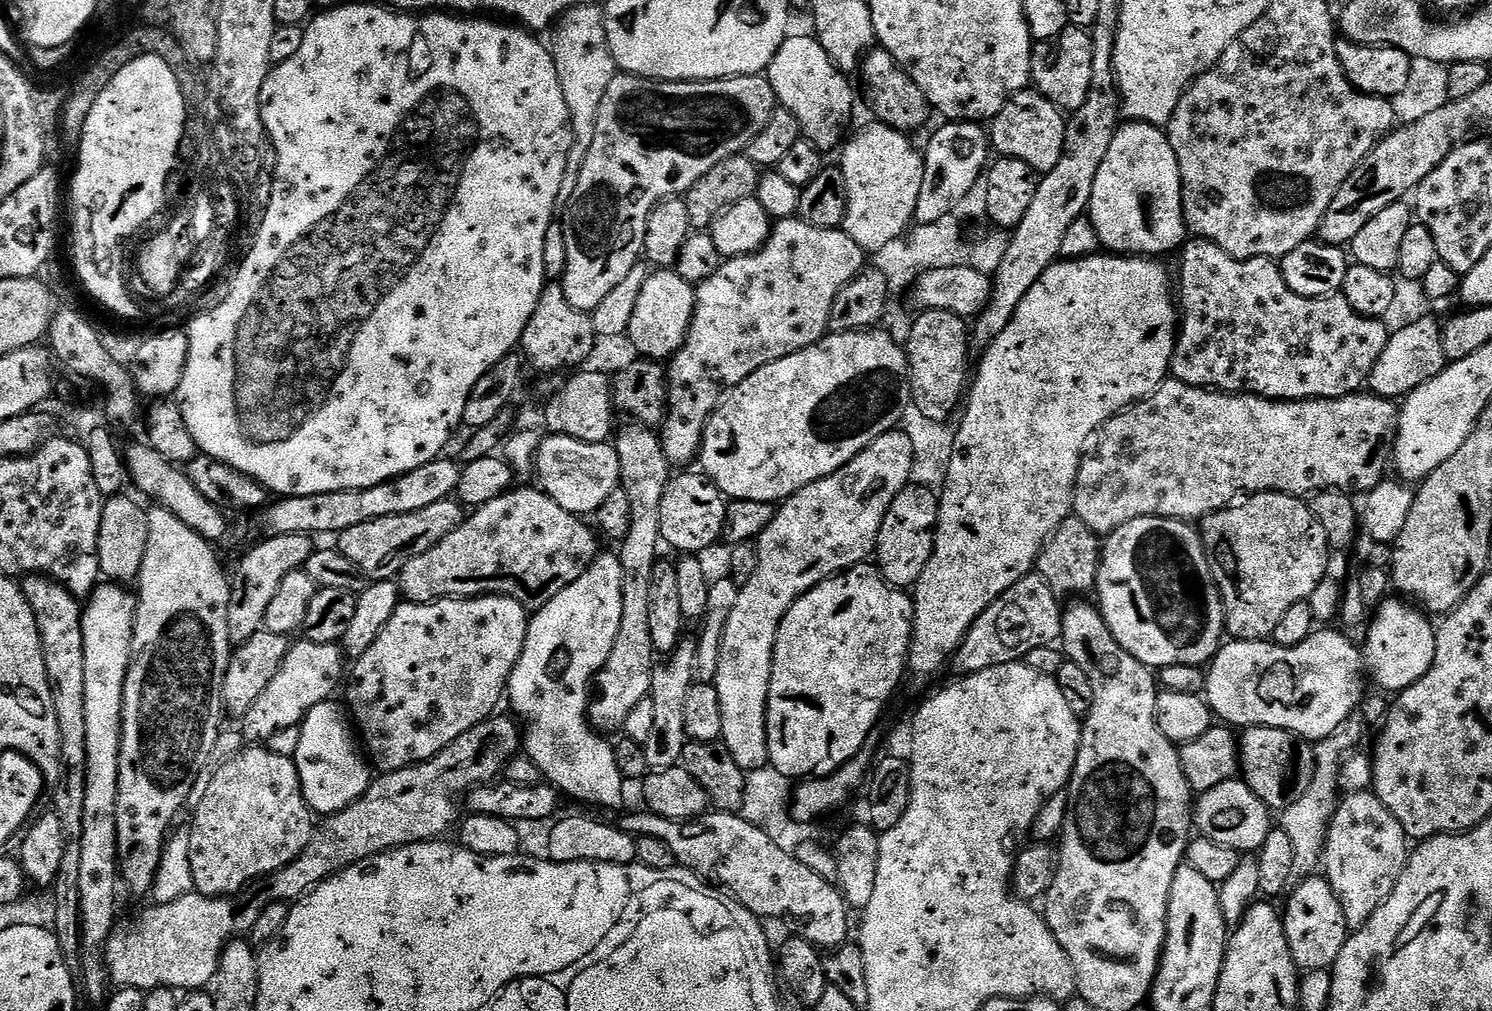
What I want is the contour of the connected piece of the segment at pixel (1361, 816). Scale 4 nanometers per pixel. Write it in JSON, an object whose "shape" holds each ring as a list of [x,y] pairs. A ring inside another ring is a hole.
{"shape":[[[1349,792],[1339,797],[1324,837],[1322,872],[1342,906],[1349,929],[1361,928],[1390,898],[1409,855],[1410,837],[1402,830],[1402,822],[1386,810],[1375,792]]]}

